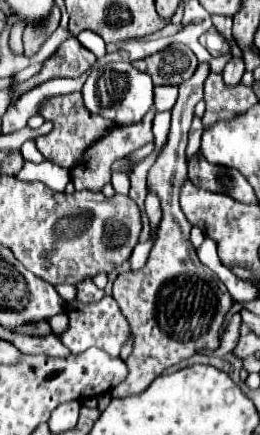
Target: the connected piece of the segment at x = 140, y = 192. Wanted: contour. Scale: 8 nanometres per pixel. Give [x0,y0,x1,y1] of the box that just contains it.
[130,155,156,207]

